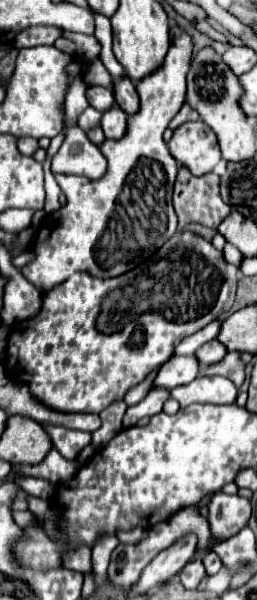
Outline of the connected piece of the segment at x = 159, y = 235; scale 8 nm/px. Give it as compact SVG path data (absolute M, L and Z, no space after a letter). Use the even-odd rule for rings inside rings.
M178 26L170 28L170 50L166 54L164 66L156 74L136 84L140 96L140 108L136 114L128 116L126 134L120 140L104 140L98 146L104 158L108 160L108 168L102 178L90 180L86 176L56 174L56 182L66 194L66 204L54 214L48 214L44 218L42 226L38 228L38 234L28 244L28 250L34 252L34 260L20 270L22 276L28 282L32 282L38 290L48 292L78 272L88 272L94 278L122 276L128 270L136 268L138 262L142 262L144 258L150 258L168 238L176 234L178 222L172 208L172 186L178 168L176 168L176 160L168 154L168 146L162 140L162 134L184 104L186 74L190 70L192 46L194 46L192 38L186 32L182 32Z

